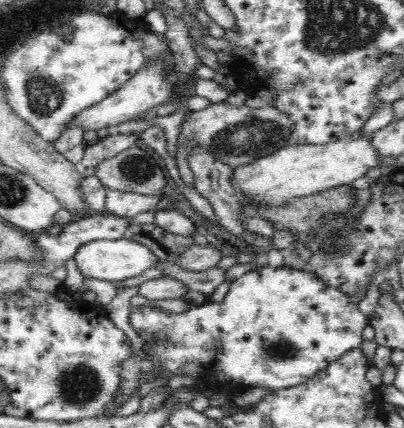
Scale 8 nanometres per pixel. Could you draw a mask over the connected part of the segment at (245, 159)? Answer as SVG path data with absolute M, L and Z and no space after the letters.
M222 103L212 104L203 110L191 111L191 114L184 118L179 129L180 135L178 135L178 147L176 147L176 163L179 175L188 187L191 187L191 189L194 187L195 177L188 160L195 148L200 148L200 151L212 154L216 160L228 163L234 168L251 164L256 159L268 157L268 155L274 155L280 149L288 147L288 137L292 135L292 126L293 123L291 123L285 111L280 111L270 105L260 108L248 108L245 105L239 107Z

